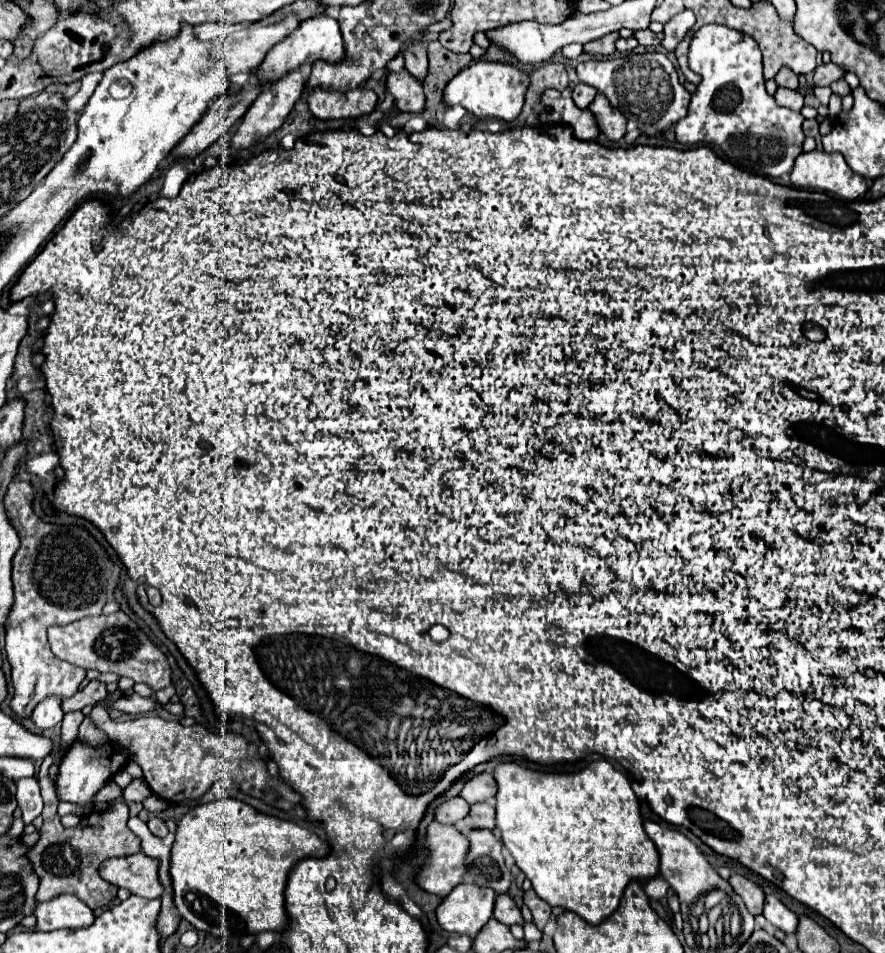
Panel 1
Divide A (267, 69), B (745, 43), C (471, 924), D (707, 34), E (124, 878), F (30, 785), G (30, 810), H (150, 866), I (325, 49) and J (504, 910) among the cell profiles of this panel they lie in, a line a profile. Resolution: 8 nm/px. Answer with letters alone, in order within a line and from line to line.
A I
B D
C
E H
F G
J

